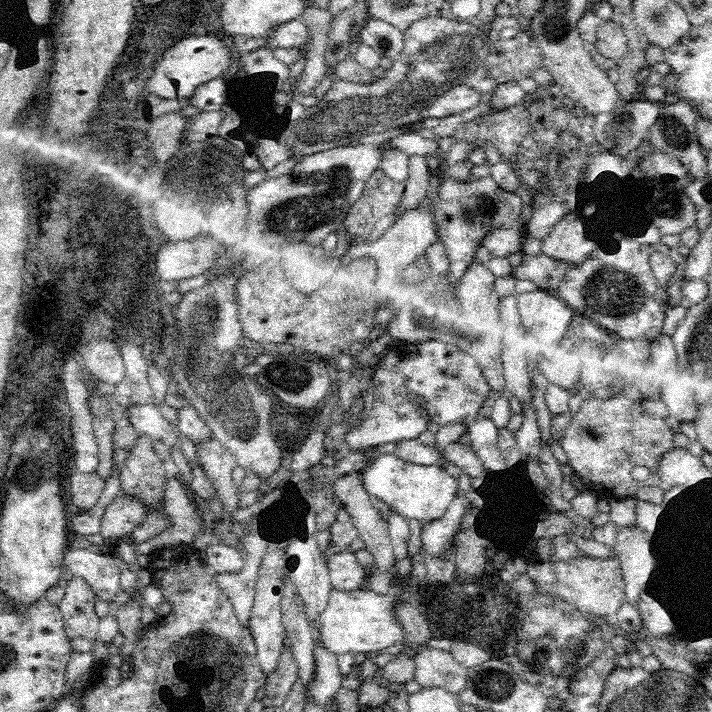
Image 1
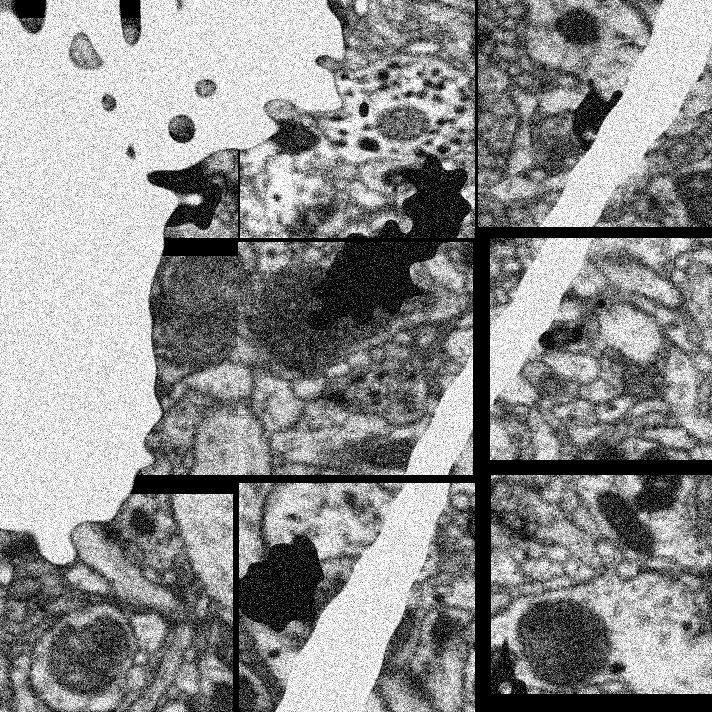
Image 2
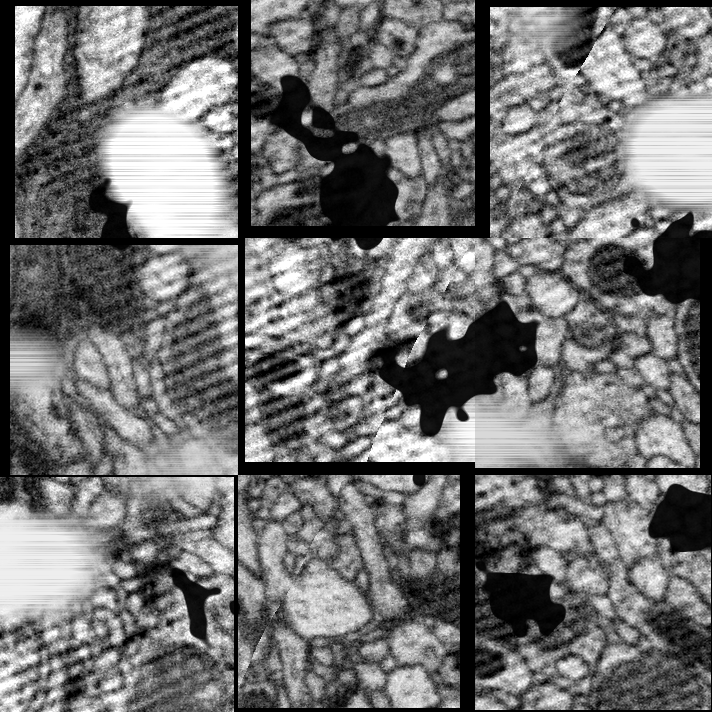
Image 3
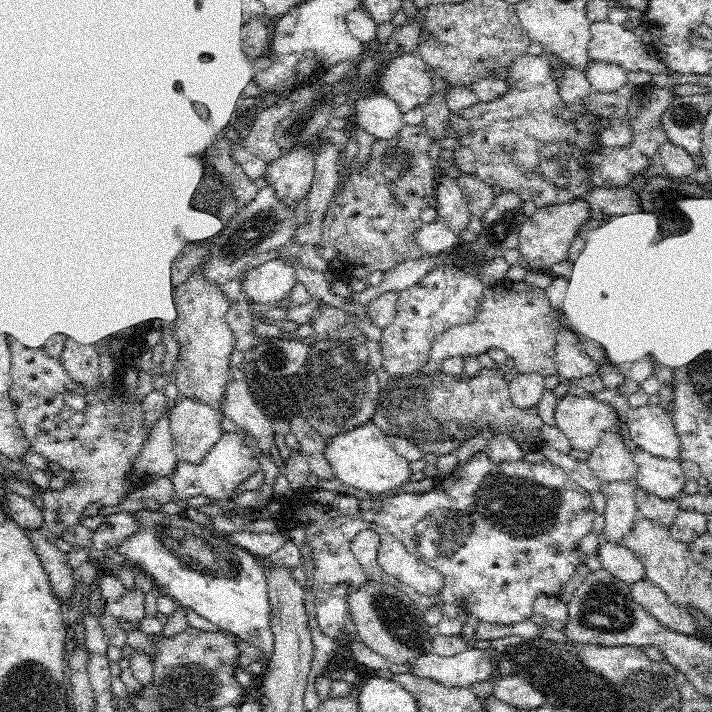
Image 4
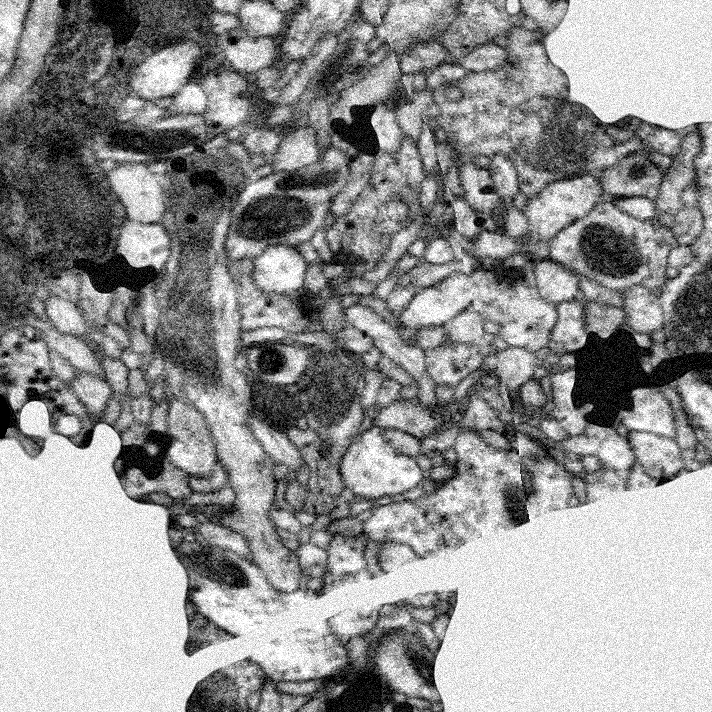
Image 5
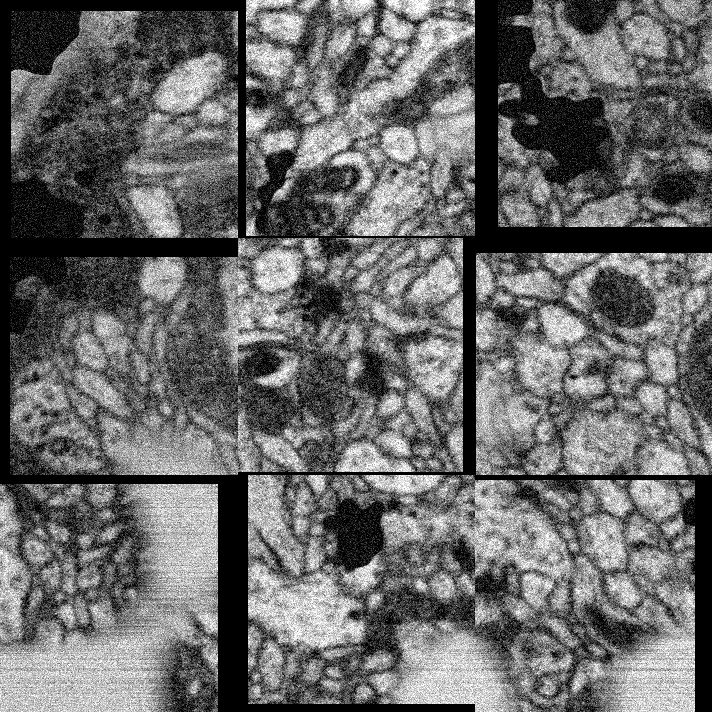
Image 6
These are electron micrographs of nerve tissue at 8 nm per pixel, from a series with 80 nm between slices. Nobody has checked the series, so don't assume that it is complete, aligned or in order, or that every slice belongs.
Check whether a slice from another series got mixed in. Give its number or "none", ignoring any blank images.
2

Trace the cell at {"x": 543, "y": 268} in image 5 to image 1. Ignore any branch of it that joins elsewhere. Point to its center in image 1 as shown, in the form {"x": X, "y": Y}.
{"x": 543, "y": 314}

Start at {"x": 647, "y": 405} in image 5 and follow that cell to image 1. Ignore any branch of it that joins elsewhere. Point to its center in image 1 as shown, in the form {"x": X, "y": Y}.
{"x": 679, "y": 468}

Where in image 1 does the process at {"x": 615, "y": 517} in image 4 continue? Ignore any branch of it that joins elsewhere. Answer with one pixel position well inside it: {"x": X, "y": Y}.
{"x": 642, "y": 566}

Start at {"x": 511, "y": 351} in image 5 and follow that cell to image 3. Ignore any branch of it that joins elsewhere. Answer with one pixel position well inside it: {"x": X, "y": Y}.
{"x": 517, "y": 402}

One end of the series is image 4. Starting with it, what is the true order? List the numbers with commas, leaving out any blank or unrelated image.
4, 5, 6, 3, 1

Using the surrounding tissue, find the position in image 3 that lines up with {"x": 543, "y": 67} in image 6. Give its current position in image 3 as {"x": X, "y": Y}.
{"x": 528, "y": 98}

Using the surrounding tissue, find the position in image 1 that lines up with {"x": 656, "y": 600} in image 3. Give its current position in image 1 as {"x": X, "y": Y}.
{"x": 660, "y": 619}

